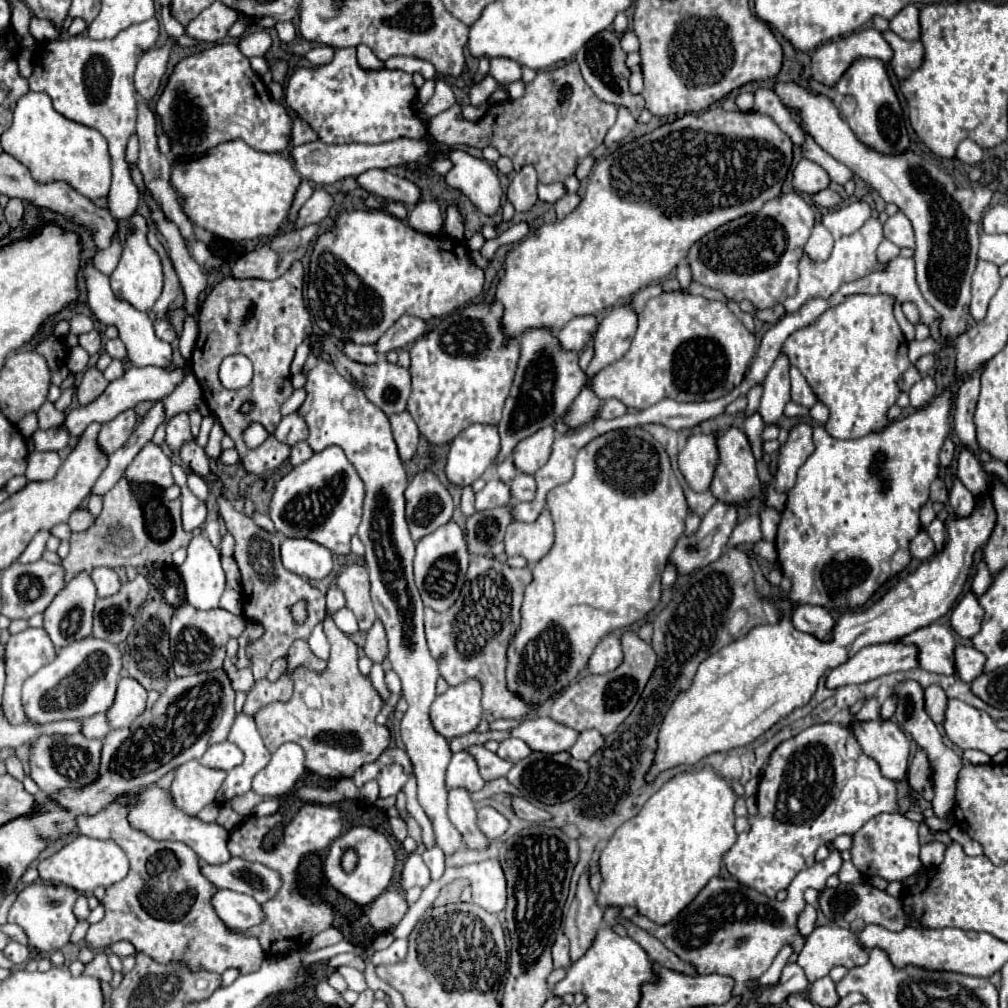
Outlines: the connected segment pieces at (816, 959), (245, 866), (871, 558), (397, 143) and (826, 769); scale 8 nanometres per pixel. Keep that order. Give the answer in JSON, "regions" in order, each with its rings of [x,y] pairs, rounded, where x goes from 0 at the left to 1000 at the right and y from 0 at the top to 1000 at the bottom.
{"regions":[[[[812,919],[794,942],[792,956],[798,960],[802,974],[821,968],[823,960],[835,956],[839,960],[853,958],[861,952],[861,944],[851,937],[845,923],[831,919]]],[[[230,851],[228,855],[218,859],[208,859],[200,855],[198,863],[216,881],[246,887],[258,897],[272,891],[280,881],[280,869],[274,863],[240,851]]],[[[935,391],[927,395],[919,405],[909,407],[905,413],[899,413],[897,417],[887,417],[883,419],[877,427],[873,429],[863,429],[855,435],[849,437],[829,437],[825,435],[817,423],[808,425],[808,440],[810,446],[808,450],[798,458],[798,464],[792,466],[792,476],[790,482],[782,488],[782,498],[776,508],[776,516],[772,520],[772,532],[770,532],[770,546],[772,546],[772,558],[776,562],[776,569],[786,575],[786,585],[784,593],[796,599],[808,599],[808,601],[817,601],[817,603],[837,603],[837,601],[853,601],[857,599],[873,579],[877,579],[881,573],[891,569],[903,560],[903,546],[901,540],[903,536],[915,526],[913,522],[913,504],[921,498],[921,484],[925,476],[931,472],[931,450],[933,444],[940,433],[942,427],[942,391]]],[[[395,137],[381,143],[321,143],[313,139],[300,145],[292,145],[288,155],[292,167],[300,177],[310,179],[313,183],[329,183],[343,175],[355,175],[367,167],[391,167],[401,161],[417,159],[423,155],[423,151],[425,151],[423,139],[407,139],[407,137]]],[[[808,718],[792,730],[776,736],[762,754],[750,788],[752,808],[742,810],[744,823],[732,827],[730,837],[718,847],[718,859],[732,875],[768,891],[772,883],[782,881],[786,871],[808,857],[812,839],[825,835],[833,827],[847,827],[863,812],[875,806],[889,806],[889,778],[873,768],[871,758],[861,752],[847,728],[833,718]]]]}

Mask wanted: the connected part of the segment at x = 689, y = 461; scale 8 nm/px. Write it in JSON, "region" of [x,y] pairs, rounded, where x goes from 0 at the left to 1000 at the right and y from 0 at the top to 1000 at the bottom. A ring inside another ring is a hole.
{"region":[[[687,431],[681,437],[681,442],[673,450],[673,462],[688,488],[698,488],[704,484],[710,456],[712,444],[706,431]]]}

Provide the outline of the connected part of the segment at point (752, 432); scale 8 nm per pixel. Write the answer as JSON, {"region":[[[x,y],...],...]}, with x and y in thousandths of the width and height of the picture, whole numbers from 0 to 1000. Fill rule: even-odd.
{"region":[[[752,409],[744,411],[744,413],[740,415],[740,419],[738,419],[738,429],[740,429],[740,433],[742,433],[744,440],[746,440],[746,446],[748,446],[748,452],[750,452],[750,454],[756,452],[756,435],[754,435],[756,427],[758,427],[756,413],[754,413]]]}

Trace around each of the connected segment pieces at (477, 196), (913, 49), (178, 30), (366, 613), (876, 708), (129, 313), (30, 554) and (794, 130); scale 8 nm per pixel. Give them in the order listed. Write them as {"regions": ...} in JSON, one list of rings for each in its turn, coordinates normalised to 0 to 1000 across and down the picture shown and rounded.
{"regions":[[[[442,149],[438,155],[448,161],[448,169],[442,173],[442,183],[456,188],[482,214],[492,212],[498,200],[498,187],[486,163],[460,149]]],[[[879,30],[875,32],[879,42],[883,44],[883,48],[887,50],[887,56],[883,60],[883,65],[887,69],[887,73],[895,79],[899,75],[903,75],[905,69],[909,69],[913,63],[915,63],[915,56],[917,56],[917,48],[915,48],[915,42],[913,40],[907,40],[907,42],[901,42],[901,40],[895,40],[893,36],[889,36],[885,30]]],[[[168,6],[161,7],[160,23],[168,37],[172,37],[180,46],[193,46],[197,44],[194,39],[184,34],[184,28],[171,16]]],[[[357,560],[343,562],[333,573],[333,581],[339,585],[343,593],[343,603],[351,607],[357,625],[365,625],[374,614],[367,595],[365,565]]],[[[863,692],[863,694],[857,696],[857,700],[853,702],[853,706],[849,706],[843,712],[843,716],[839,720],[843,722],[845,716],[865,716],[865,714],[871,714],[871,710],[873,710],[873,698],[871,698],[869,692]]],[[[85,258],[83,264],[83,278],[85,278],[85,300],[87,306],[91,308],[91,312],[105,323],[115,323],[119,337],[123,339],[125,347],[127,347],[127,357],[133,363],[167,363],[171,359],[171,345],[167,339],[159,339],[153,331],[153,323],[151,317],[147,315],[145,310],[135,308],[133,304],[129,304],[127,300],[121,300],[113,294],[111,286],[109,286],[109,278],[105,272],[97,270],[91,264],[91,258]]],[[[48,526],[38,528],[38,530],[32,534],[32,538],[26,542],[26,546],[20,550],[18,558],[20,558],[20,560],[30,560],[30,558],[36,558],[36,556],[42,552],[42,548],[44,548],[44,542],[46,542],[48,532],[50,532],[50,528],[48,528]]],[[[752,87],[750,93],[748,93],[750,101],[748,101],[748,109],[754,111],[754,113],[760,113],[764,115],[784,137],[790,145],[794,145],[798,141],[798,131],[792,127],[792,123],[784,117],[782,109],[778,107],[776,99],[766,91],[766,89],[758,89],[758,87]]]]}

